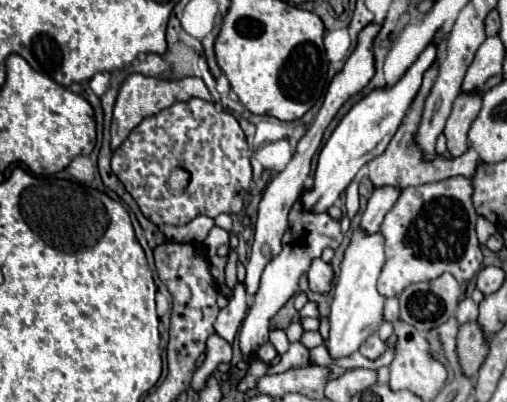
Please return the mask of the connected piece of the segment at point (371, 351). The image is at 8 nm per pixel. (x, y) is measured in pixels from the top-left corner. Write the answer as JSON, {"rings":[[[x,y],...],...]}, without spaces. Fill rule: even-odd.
{"rings":[[[371,334],[365,342],[363,342],[363,346],[359,348],[359,352],[363,354],[363,356],[367,356],[367,358],[377,358],[377,356],[381,356],[383,352],[387,350],[387,346],[381,342],[381,338],[377,336],[377,334]]]}

